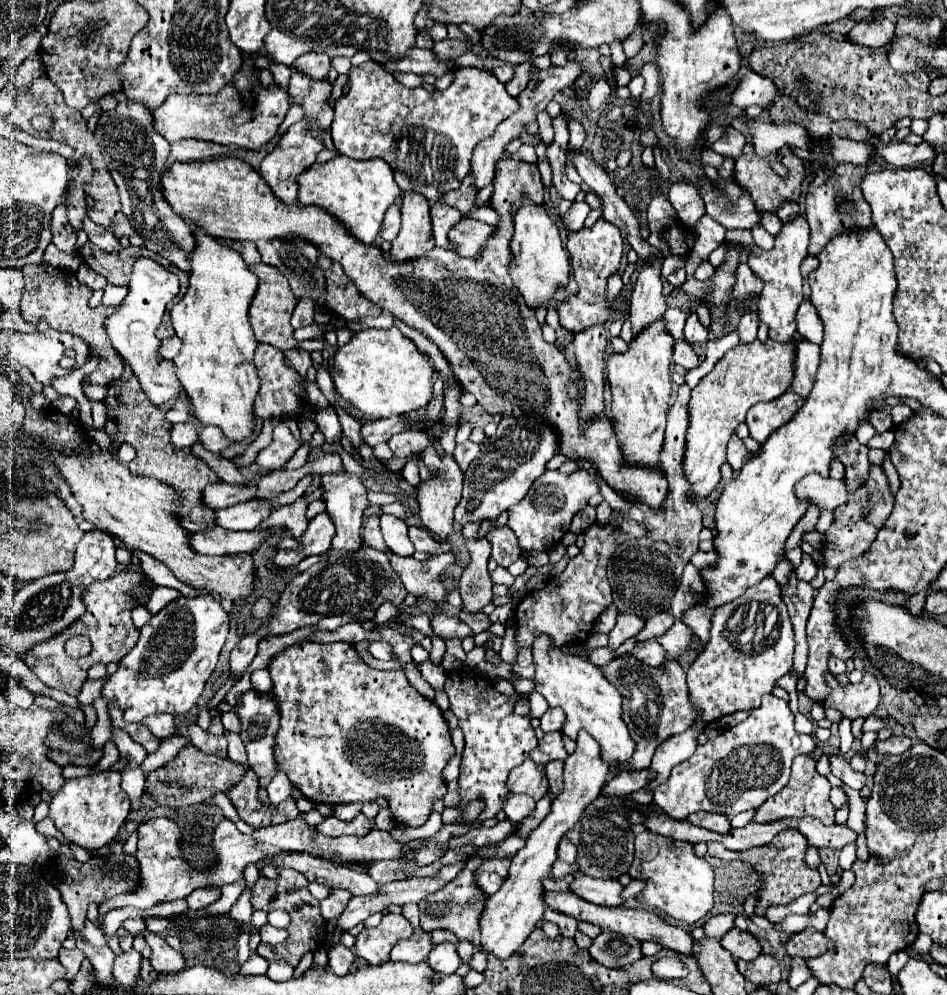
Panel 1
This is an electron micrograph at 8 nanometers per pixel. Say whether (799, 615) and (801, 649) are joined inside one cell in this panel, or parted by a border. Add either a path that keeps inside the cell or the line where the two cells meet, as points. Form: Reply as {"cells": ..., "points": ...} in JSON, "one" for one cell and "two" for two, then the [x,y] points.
{"cells":"one","points":[[800,632]]}

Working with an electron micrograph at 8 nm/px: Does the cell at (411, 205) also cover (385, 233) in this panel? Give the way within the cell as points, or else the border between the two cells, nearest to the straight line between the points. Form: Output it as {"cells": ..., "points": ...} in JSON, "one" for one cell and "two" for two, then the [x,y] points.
{"cells":"two","points":[[391,242],[398,236],[398,233],[401,229],[401,209],[399,203]]}

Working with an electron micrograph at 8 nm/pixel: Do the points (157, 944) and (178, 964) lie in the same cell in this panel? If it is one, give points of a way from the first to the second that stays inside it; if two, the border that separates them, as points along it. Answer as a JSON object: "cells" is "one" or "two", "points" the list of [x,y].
{"cells":"one","points":[[165,954]]}

